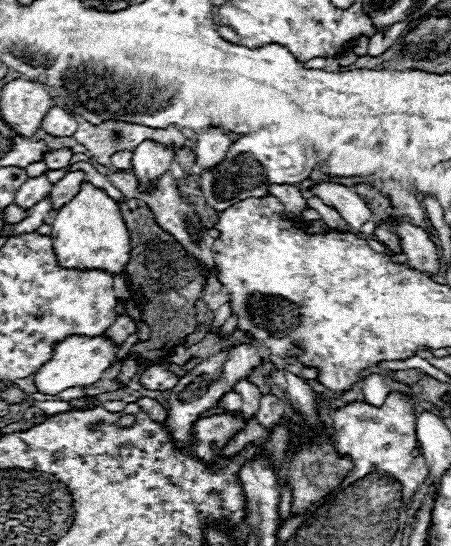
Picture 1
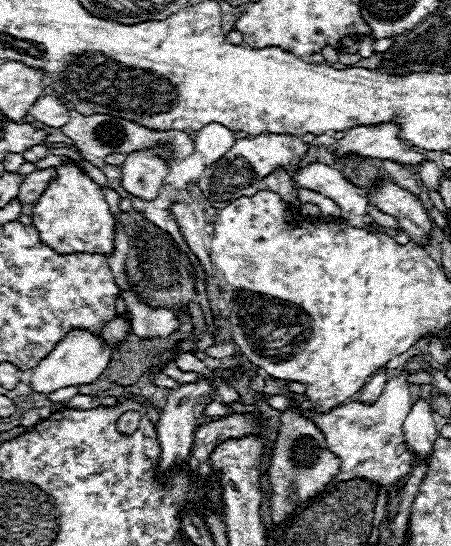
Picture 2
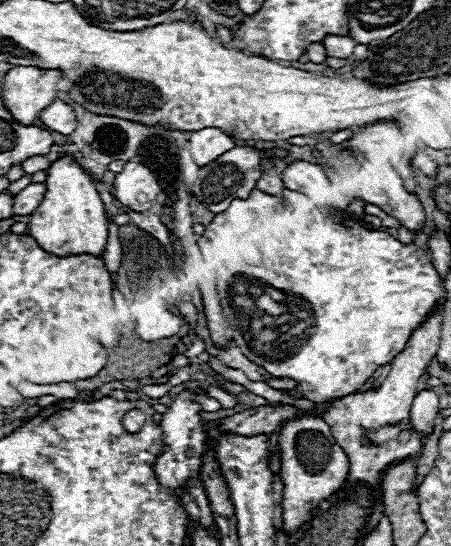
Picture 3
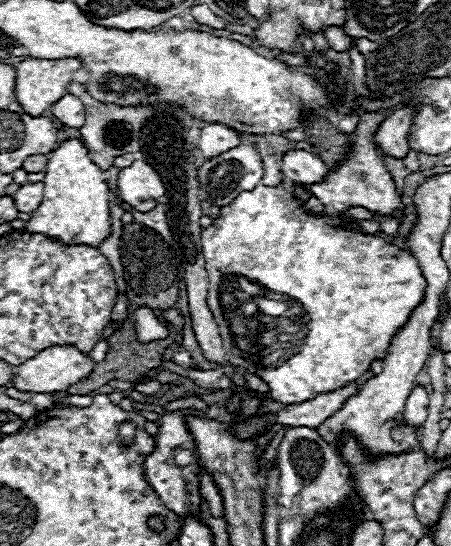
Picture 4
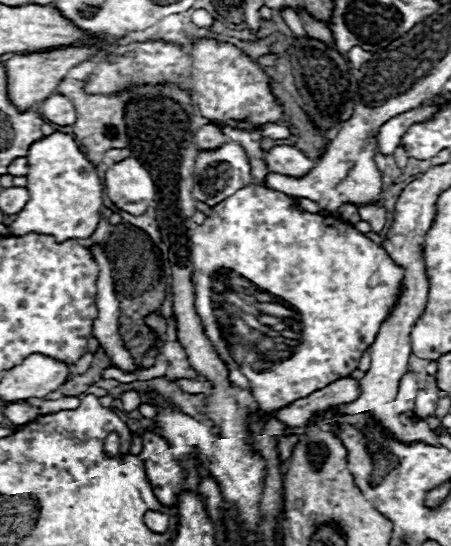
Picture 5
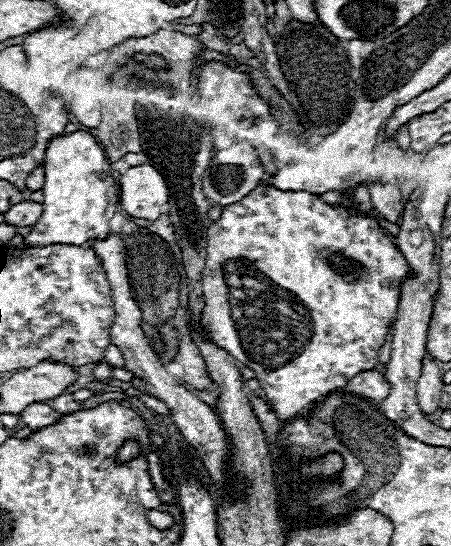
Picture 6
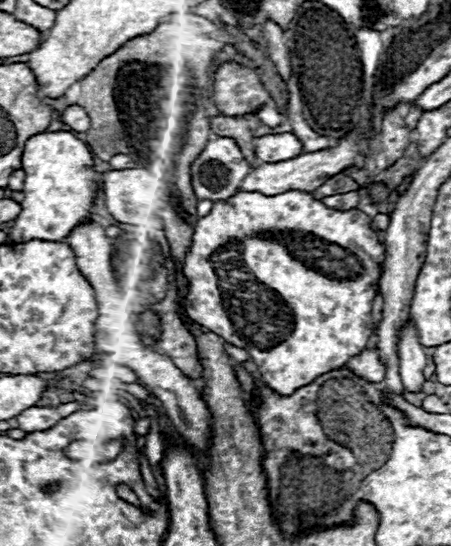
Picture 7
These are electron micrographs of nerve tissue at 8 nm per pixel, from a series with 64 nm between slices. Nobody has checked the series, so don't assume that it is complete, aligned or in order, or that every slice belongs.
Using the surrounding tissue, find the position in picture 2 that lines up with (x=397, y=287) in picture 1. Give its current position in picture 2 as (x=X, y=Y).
(x=401, y=276)

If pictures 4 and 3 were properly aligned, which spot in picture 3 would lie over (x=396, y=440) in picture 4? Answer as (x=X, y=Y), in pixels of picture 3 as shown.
(x=403, y=436)

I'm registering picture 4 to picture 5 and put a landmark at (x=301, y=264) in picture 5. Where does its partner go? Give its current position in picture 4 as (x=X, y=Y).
(x=306, y=261)

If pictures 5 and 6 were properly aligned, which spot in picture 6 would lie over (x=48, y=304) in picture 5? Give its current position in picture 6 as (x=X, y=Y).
(x=67, y=305)

